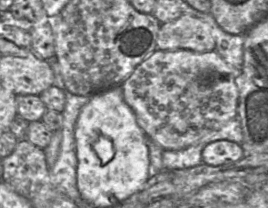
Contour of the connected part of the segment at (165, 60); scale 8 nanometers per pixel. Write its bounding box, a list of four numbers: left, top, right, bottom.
[119,50,239,150]

